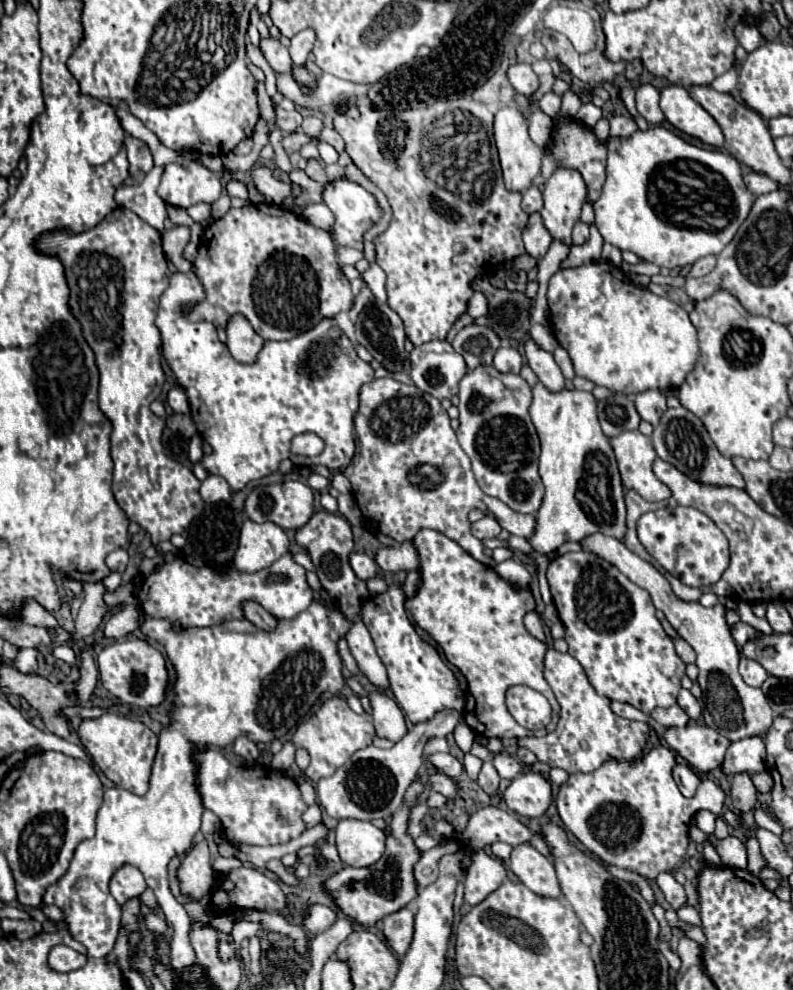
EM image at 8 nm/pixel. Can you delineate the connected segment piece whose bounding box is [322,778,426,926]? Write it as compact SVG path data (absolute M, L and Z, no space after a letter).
M414 778L404 794L402 808L392 814L392 820L388 824L388 836L386 836L386 852L376 864L366 868L344 866L332 878L324 880L322 884L324 892L330 894L334 906L352 922L362 926L374 926L384 916L402 910L410 900L416 898L418 884L412 872L414 872L414 864L420 860L420 850L414 844L414 840L408 836L408 822L410 822L410 810L416 806L416 800L424 790L426 790L426 782Z

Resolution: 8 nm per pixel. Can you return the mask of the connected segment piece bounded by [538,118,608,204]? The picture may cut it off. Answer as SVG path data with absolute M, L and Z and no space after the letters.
M556 118L552 132L550 132L550 142L544 148L542 156L542 180L538 182L538 188L544 188L544 182L558 170L558 168L572 168L578 170L586 182L588 188L588 202L594 204L602 192L604 186L604 168L606 168L606 142L600 142L594 134L592 128L580 124L574 118Z

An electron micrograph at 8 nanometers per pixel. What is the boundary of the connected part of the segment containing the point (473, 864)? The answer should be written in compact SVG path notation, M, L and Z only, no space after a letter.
M470 850L470 866L464 874L464 900L470 906L480 904L492 894L506 878L506 868L498 858L488 856L484 850Z

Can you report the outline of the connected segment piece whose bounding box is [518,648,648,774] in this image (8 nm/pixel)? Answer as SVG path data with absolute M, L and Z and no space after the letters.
M548 648L544 664L546 664L544 676L562 708L560 722L554 732L542 738L522 738L518 740L518 746L532 750L540 762L558 766L568 774L592 772L608 758L636 760L638 756L642 756L642 750L646 746L648 724L616 716L610 710L610 700L596 694L596 690L592 688L584 674L584 668L570 654L560 654L554 648Z

